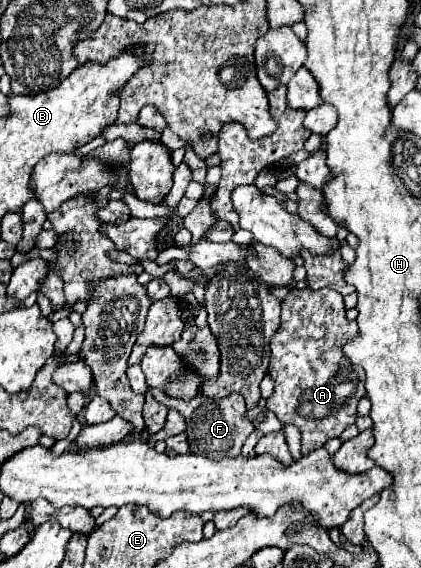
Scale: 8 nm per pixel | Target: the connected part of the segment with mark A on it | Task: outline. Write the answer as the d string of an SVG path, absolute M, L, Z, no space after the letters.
M293 288L285 300L281 302L281 326L271 338L271 364L269 376L275 382L275 392L267 400L267 410L271 410L281 424L293 424L301 432L301 454L323 448L329 438L337 438L349 424L357 420L357 402L365 394L363 386L363 370L353 366L349 358L343 354L343 344L355 339L359 331L355 320L346 318L343 296L339 292L331 292L327 288L315 290L297 290Z

